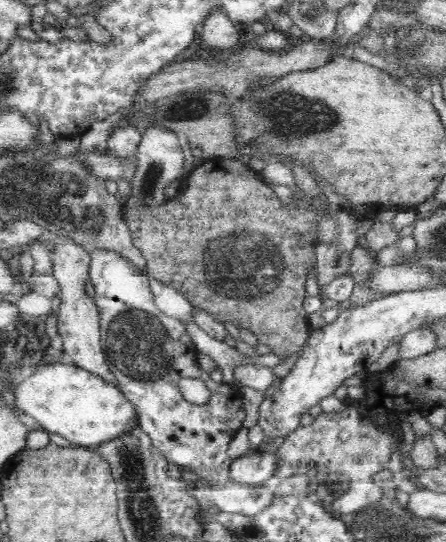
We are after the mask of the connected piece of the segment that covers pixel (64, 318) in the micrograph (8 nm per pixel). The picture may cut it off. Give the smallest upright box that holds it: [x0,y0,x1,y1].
[51,238,119,389]

